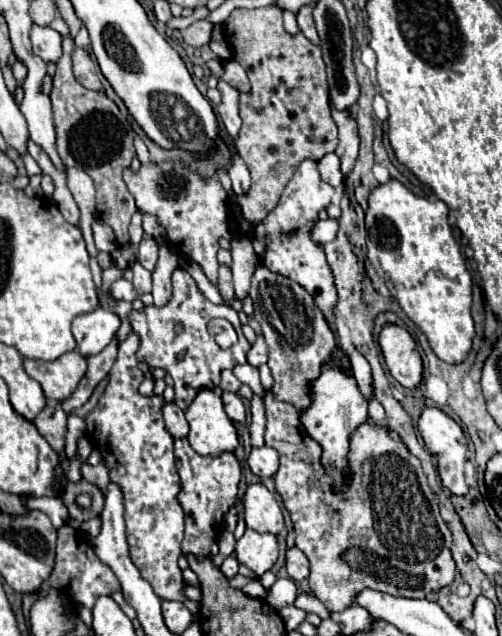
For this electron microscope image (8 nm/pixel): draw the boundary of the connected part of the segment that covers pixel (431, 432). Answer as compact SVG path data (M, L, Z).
M426 407L420 413L418 419L418 431L426 443L426 449L436 457L438 473L444 487L448 487L454 495L466 495L468 493L468 485L464 481L464 461L466 461L466 451L468 451L468 443L466 443L466 435L462 431L462 427L450 419L444 411L436 409L436 407Z

